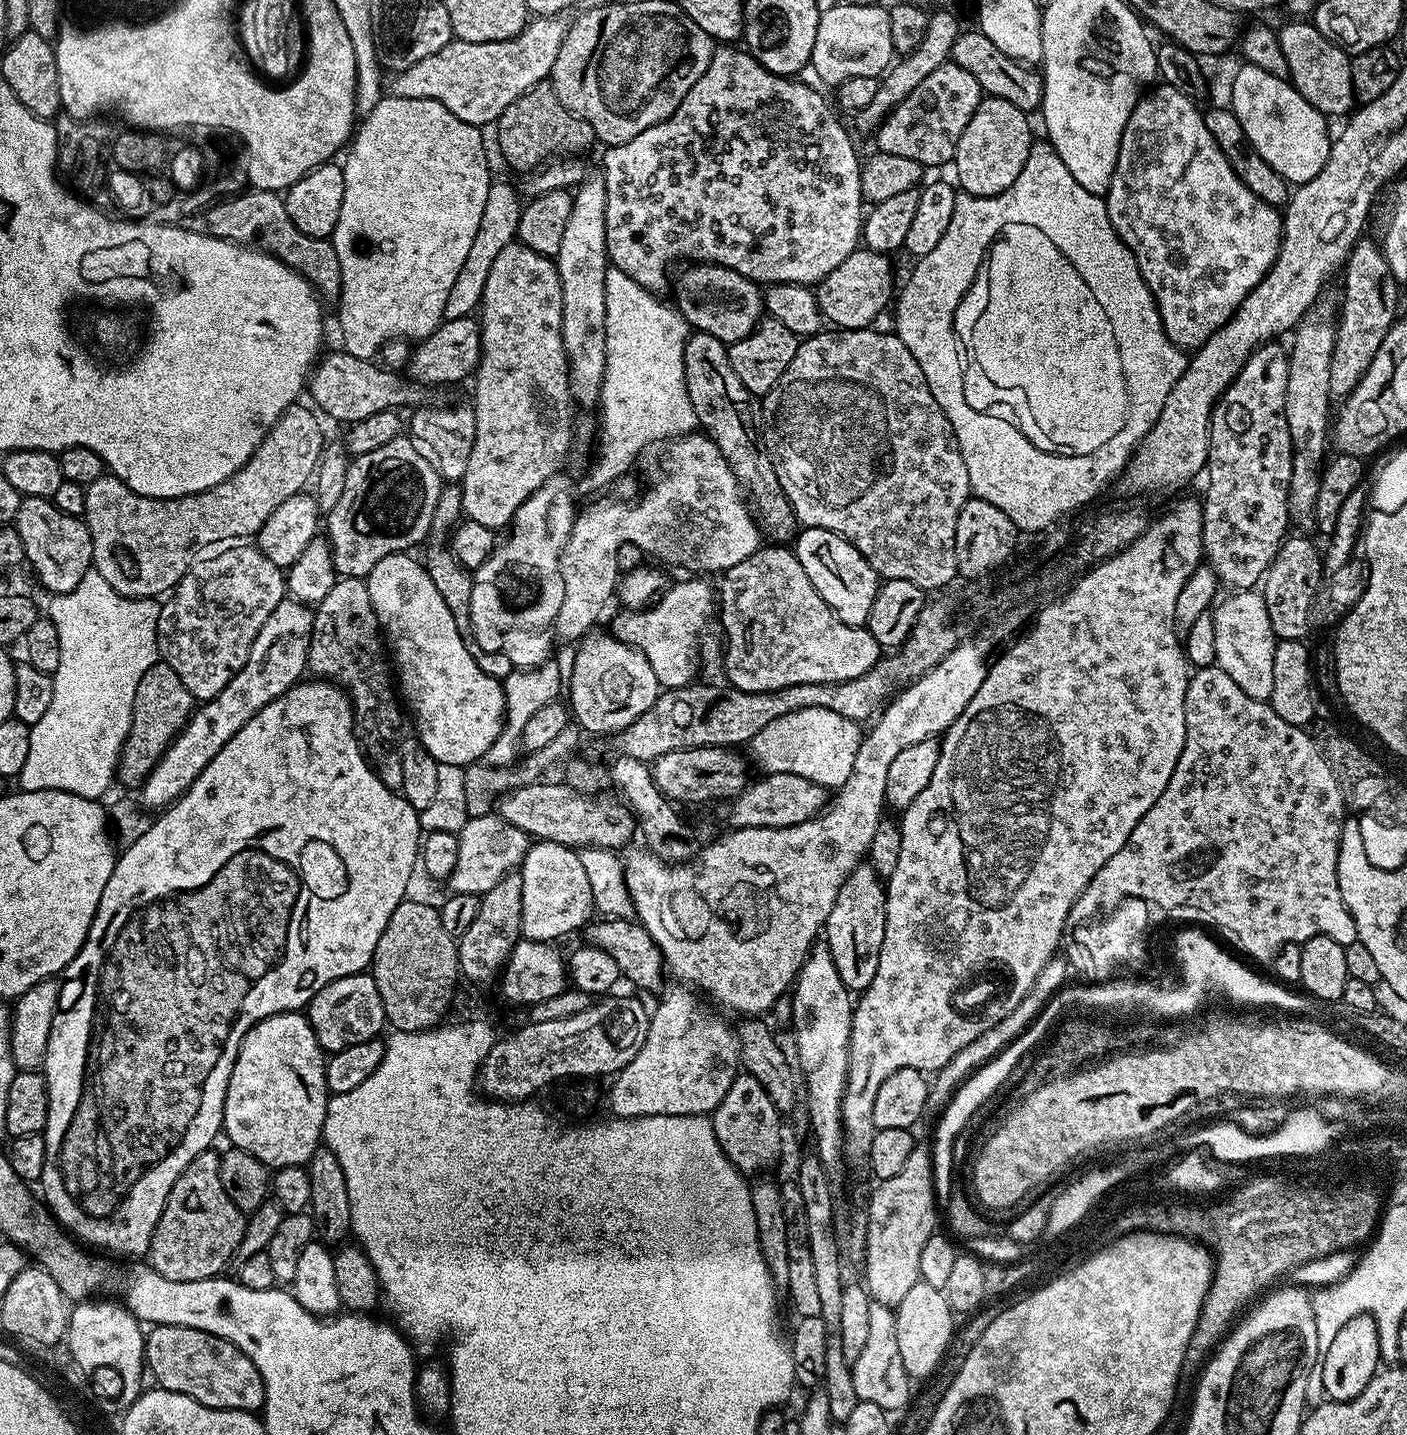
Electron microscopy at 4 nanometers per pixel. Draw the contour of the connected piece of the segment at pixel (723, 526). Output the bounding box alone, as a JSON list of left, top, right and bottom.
[556,434,762,641]

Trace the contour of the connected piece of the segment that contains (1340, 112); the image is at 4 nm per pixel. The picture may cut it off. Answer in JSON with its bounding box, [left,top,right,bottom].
[1278,18,1357,117]

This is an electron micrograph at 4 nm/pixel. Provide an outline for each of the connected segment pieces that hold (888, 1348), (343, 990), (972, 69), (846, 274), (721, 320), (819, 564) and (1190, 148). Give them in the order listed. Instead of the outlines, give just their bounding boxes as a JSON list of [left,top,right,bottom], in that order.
[[850,1302,913,1414],[306,971,386,1054],[951,30,1044,114],[814,250,894,330],[674,262,765,346],[794,528,882,628],[1106,87,1282,350]]

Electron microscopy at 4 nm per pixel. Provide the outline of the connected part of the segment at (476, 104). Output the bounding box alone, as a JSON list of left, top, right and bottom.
[390,15,569,126]

